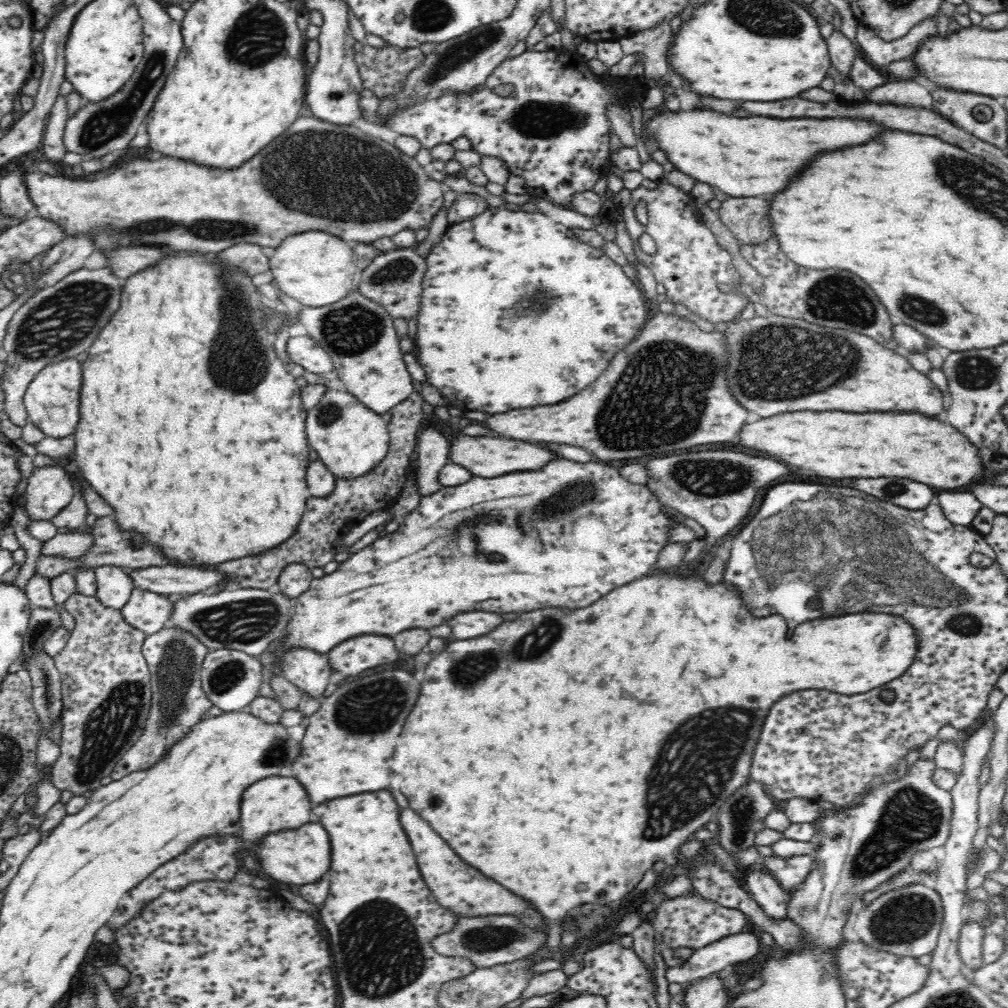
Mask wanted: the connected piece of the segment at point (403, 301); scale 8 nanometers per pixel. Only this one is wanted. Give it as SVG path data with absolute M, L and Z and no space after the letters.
M403 248L380 252L374 262L362 271L359 291L374 302L381 304L394 319L417 319L423 293L422 281L427 271L425 258L419 256L416 250Z

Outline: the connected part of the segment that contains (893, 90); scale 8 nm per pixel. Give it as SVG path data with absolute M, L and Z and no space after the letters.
M918 82L884 84L872 90L866 98L870 98L870 102L886 102L886 104L896 104L896 106L918 106L918 108L936 110L930 92Z

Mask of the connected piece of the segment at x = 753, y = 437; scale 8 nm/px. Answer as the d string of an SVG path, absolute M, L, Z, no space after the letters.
M788 412L772 418L762 418L754 424L743 424L738 432L739 444L762 452L792 466L814 472L824 478L910 478L916 482L924 482L930 488L952 490L966 486L980 479L983 461L972 444L968 444L966 436L960 436L952 426L942 424L940 420L926 418L920 414L896 414L896 412Z

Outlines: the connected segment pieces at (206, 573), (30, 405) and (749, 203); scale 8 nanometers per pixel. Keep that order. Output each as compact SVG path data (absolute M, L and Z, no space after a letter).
M148 567L140 570L130 570L135 586L158 594L197 594L208 592L220 584L222 576L210 570L190 567Z
M68 359L43 368L29 384L23 403L30 423L34 423L46 437L55 439L75 434L79 422L79 402L83 382L82 360Z
M729 197L717 210L722 222L742 245L758 244L773 235L770 200Z

